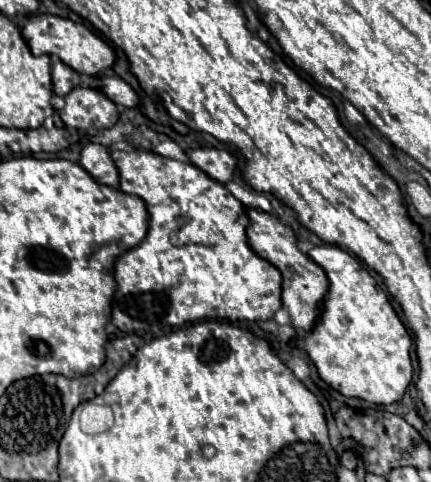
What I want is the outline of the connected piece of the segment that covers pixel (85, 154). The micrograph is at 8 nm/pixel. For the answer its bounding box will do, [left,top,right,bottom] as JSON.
[81,143,119,187]

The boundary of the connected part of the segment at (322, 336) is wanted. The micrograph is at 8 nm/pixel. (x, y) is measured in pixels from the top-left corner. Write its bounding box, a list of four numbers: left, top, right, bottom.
[295,245,413,405]

